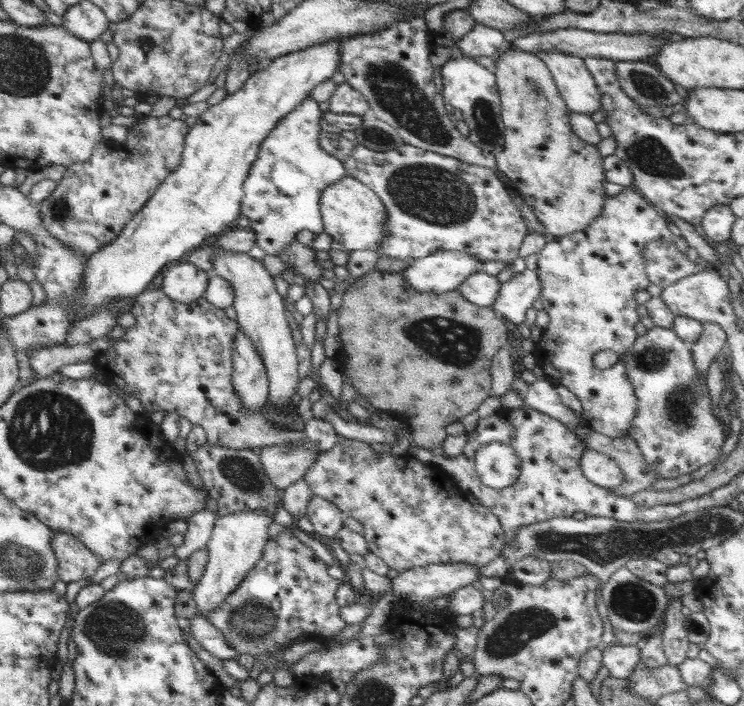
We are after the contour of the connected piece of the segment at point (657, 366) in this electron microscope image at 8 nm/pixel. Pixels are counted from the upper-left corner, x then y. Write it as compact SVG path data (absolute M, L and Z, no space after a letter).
M653 326L645 334L637 336L631 350L625 354L625 368L629 384L633 386L637 398L637 414L633 418L629 438L633 438L645 458L645 462L655 468L661 478L675 478L679 474L691 474L705 464L715 462L723 452L721 446L725 442L725 430L715 422L709 412L709 394L707 386L701 386L695 380L689 344L677 338L677 334L669 328Z

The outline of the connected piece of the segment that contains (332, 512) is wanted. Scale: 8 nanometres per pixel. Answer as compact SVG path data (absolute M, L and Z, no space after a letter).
M315 496L313 504L309 504L309 520L313 530L327 540L335 540L337 532L343 528L343 512L319 496Z

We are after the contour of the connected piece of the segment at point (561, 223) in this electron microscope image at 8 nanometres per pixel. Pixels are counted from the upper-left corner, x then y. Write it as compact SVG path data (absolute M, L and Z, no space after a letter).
M505 52L495 62L495 80L497 80L497 94L501 100L501 120L505 126L503 146L493 150L493 158L497 170L507 176L507 188L517 190L529 210L533 212L537 224L555 238L563 238L575 232L585 230L603 210L607 194L603 192L605 170L603 158L597 152L597 146L581 140L569 122L569 108L565 106L557 84L547 68L547 64L537 58L535 54L527 52Z

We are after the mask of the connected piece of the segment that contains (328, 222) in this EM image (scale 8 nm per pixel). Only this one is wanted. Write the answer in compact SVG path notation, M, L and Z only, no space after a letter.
M349 174L337 184L329 186L321 198L321 212L325 218L325 234L331 242L339 242L345 252L353 250L373 250L379 252L389 238L389 212L381 198L359 180Z

